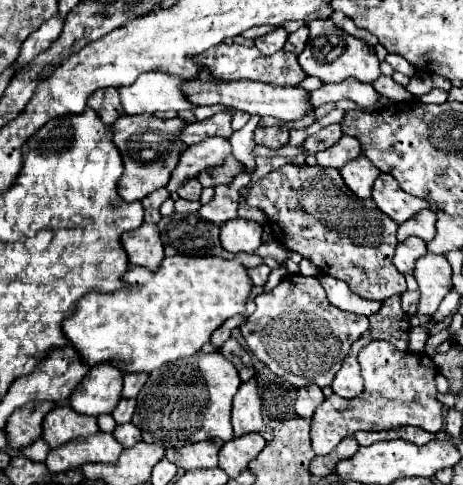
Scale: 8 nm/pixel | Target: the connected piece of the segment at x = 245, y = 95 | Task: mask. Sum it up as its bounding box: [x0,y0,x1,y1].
[181,80,315,120]

